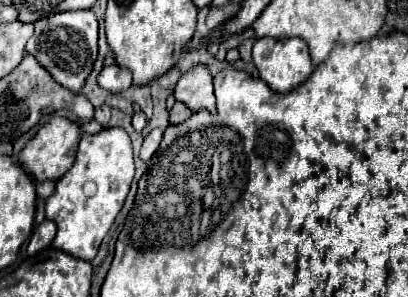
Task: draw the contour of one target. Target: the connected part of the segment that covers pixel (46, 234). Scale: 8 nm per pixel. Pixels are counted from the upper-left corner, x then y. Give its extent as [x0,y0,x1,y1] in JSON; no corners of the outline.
[28,220,56,256]

